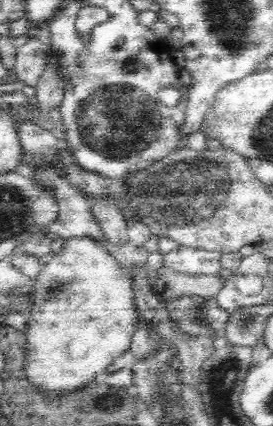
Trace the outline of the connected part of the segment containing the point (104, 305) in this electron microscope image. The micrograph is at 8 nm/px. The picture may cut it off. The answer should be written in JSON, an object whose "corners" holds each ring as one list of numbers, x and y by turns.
{"corners":[[72,236,66,239,62,251,43,264,34,280,34,303,27,315,31,322,24,332,24,370,26,379,40,387,48,397,62,396,80,390,87,382,94,380,100,372,114,362,131,345,139,315,134,303,134,289,131,277,116,258,107,252,102,242,88,236]]}

